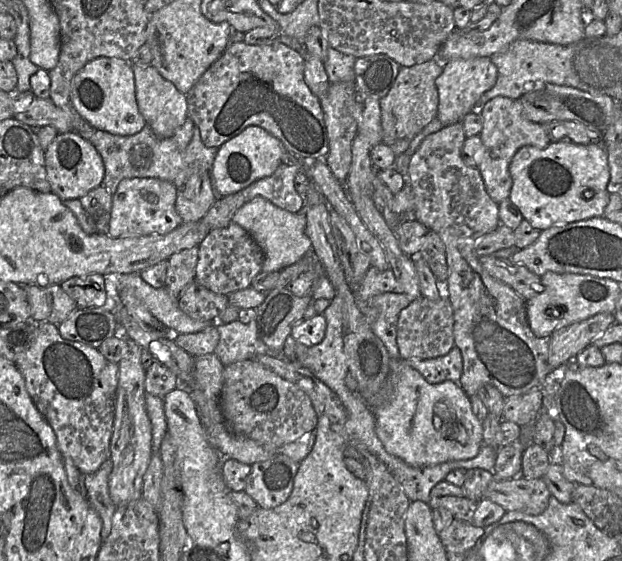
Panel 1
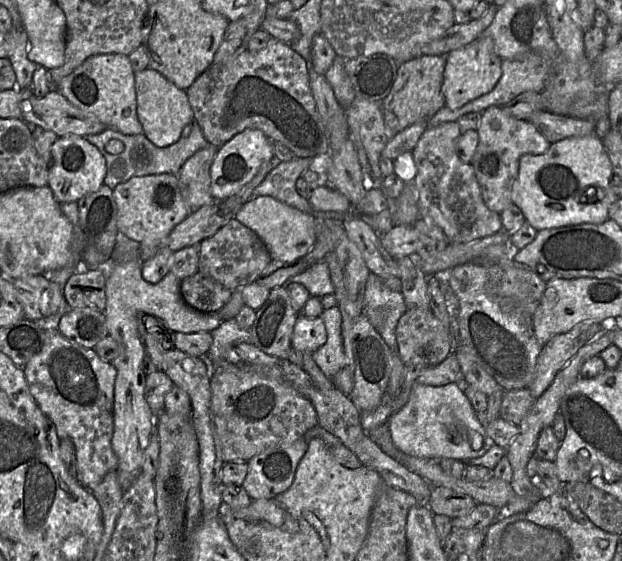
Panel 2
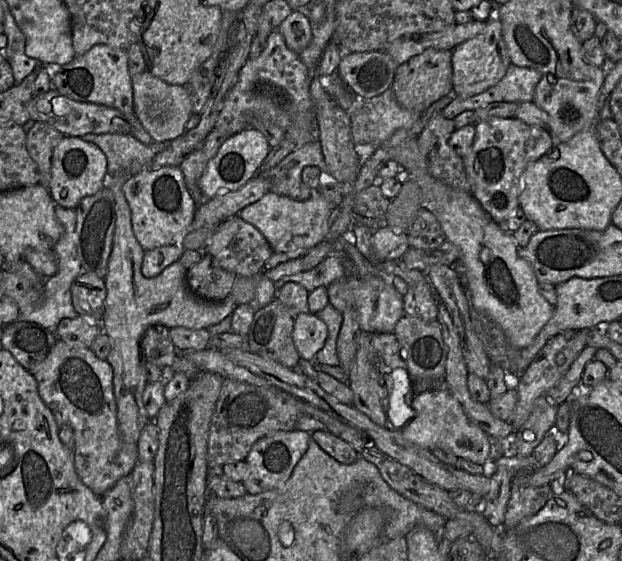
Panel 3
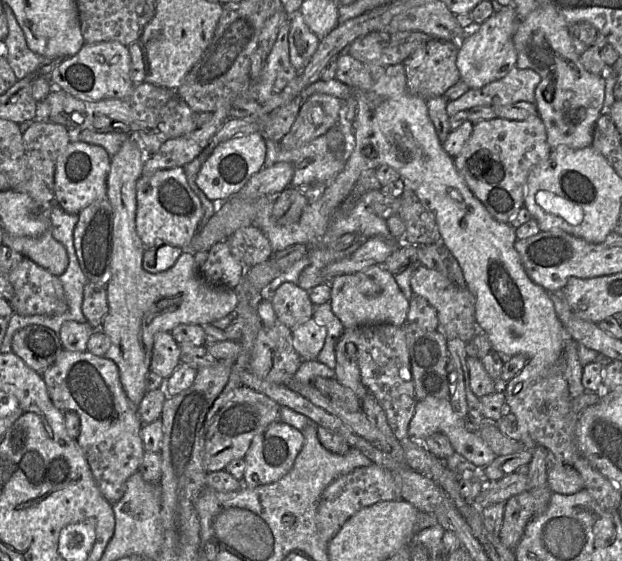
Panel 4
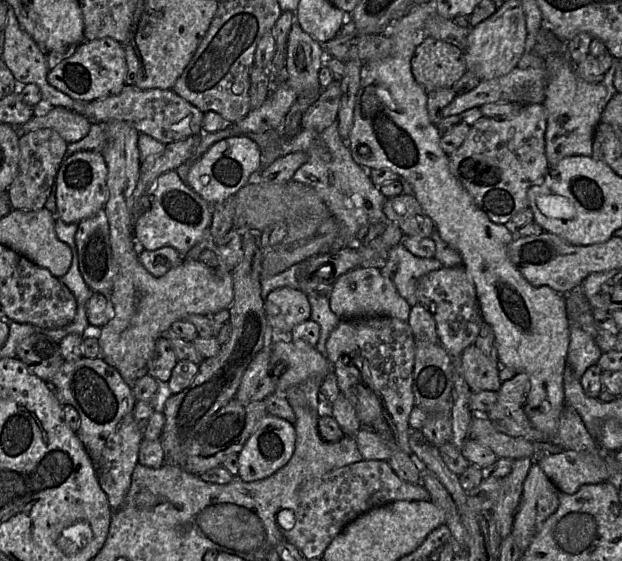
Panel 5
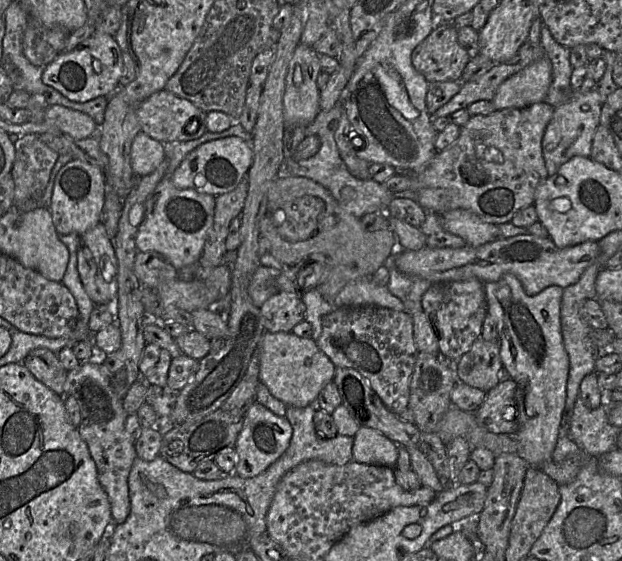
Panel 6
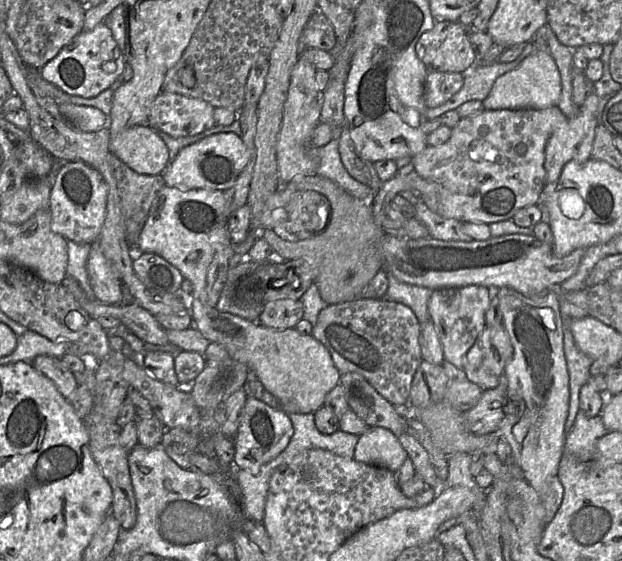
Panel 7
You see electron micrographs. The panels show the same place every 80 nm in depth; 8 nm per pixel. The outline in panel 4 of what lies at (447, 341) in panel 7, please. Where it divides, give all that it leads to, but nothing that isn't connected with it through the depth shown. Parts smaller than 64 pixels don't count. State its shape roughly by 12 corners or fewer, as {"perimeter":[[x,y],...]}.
{"perimeter":[[421,265],[414,295],[435,308],[437,331],[467,344],[480,331],[475,297]]}

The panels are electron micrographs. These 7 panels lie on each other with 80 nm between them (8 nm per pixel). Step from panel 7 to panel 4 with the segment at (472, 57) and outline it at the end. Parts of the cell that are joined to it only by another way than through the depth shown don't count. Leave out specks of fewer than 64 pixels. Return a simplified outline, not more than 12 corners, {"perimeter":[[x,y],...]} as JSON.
{"perimeter":[[430,39],[403,64],[424,100],[460,80],[459,44]]}

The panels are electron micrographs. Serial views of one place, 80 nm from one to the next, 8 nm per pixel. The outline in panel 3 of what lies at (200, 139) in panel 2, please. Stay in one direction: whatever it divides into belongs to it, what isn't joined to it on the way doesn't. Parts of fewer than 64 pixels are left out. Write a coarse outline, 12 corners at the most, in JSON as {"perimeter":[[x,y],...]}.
{"perimeter":[[86,134],[107,158],[107,176],[150,170],[167,143],[130,134]]}

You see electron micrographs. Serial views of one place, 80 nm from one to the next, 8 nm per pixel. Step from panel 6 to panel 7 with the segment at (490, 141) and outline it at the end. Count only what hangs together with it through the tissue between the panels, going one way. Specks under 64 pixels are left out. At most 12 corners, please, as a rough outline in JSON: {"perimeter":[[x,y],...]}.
{"perimeter":[[557,107],[482,110],[398,170],[436,213],[492,224],[538,205]]}

